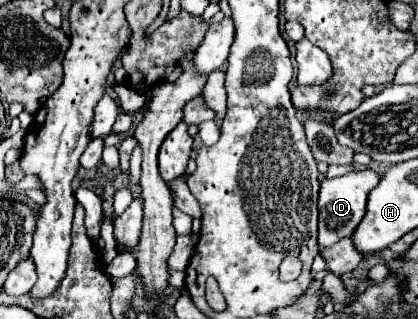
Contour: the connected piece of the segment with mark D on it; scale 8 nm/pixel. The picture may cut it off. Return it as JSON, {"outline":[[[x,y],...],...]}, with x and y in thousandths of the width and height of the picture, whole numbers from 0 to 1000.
{"outline":[[[878,527],[864,539],[835,539],[811,558],[778,558],[763,596],[763,765],[797,771],[825,740],[840,740],[854,715],[854,696],[873,677],[873,639],[883,602],[907,577],[911,545]]]}

